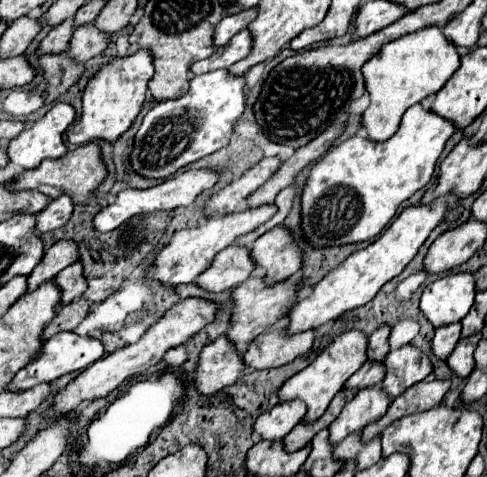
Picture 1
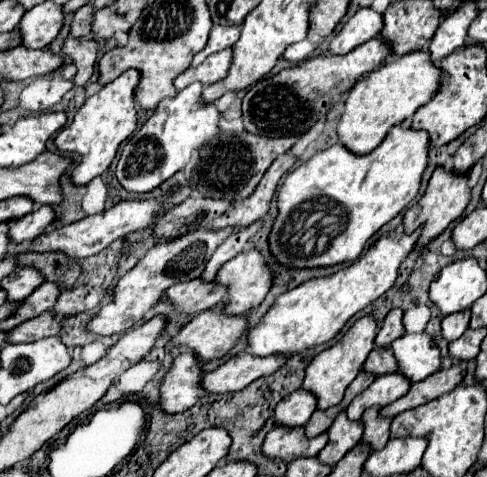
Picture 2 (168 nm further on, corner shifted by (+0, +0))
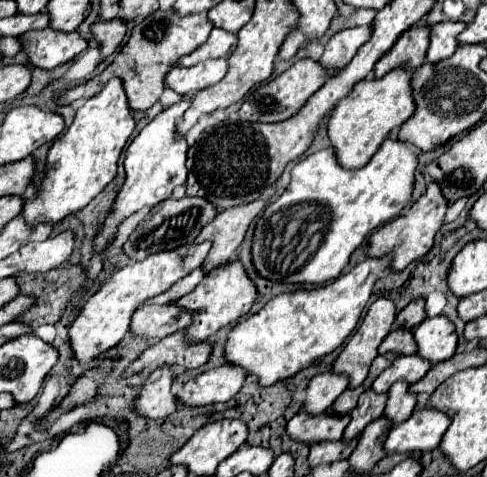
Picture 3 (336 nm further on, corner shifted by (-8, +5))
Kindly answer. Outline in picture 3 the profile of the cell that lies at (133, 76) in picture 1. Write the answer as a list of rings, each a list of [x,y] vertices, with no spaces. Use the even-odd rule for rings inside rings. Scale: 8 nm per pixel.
[[[110,79],[110,83],[104,85],[104,89],[96,95],[90,97],[78,111],[76,117],[72,121],[72,125],[66,129],[66,133],[62,133],[50,147],[48,155],[46,155],[46,173],[42,177],[40,183],[32,183],[32,193],[28,193],[24,197],[24,207],[22,207],[22,217],[28,223],[30,229],[34,229],[36,225],[44,223],[44,225],[56,225],[60,223],[64,217],[78,213],[80,209],[84,209],[114,177],[116,177],[116,167],[118,167],[118,159],[120,153],[126,145],[126,141],[130,139],[132,131],[134,131],[136,123],[130,115],[128,109],[128,101],[124,97],[124,89],[122,89],[122,81],[120,79]]]

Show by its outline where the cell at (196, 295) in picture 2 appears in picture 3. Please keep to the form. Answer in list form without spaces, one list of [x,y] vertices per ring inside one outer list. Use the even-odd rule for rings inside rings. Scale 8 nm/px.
[[[174,303],[172,305],[148,305],[136,309],[130,323],[130,333],[140,339],[158,341],[168,337],[176,331],[182,331],[192,321],[192,315],[180,311]]]

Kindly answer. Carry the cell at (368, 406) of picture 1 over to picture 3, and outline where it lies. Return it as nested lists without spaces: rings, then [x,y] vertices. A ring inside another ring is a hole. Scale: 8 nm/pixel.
[[[414,353],[414,355],[400,355],[384,373],[380,373],[380,377],[374,381],[372,389],[376,393],[386,393],[400,379],[404,379],[408,383],[416,383],[416,381],[420,381],[422,375],[428,373],[430,367],[432,365],[428,363],[428,359],[424,359],[418,353]]]

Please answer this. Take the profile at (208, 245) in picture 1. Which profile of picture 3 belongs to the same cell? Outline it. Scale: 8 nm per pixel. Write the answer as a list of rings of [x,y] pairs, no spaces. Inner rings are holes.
[[[204,241],[200,245],[184,245],[184,247],[178,247],[176,251],[162,251],[156,255],[148,255],[148,259],[140,263],[130,263],[118,269],[116,273],[112,273],[112,277],[108,277],[102,283],[98,293],[84,303],[82,311],[70,325],[68,343],[78,363],[84,365],[92,359],[98,359],[108,349],[116,347],[130,327],[130,319],[132,319],[132,313],[136,311],[136,305],[144,303],[150,297],[156,297],[158,293],[168,291],[178,279],[198,269],[204,263],[210,247],[212,247],[210,241]]]

